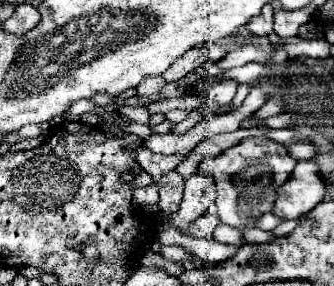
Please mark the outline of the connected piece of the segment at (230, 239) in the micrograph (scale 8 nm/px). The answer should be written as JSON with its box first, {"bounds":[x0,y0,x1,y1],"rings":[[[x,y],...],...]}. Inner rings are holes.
{"bounds":[213,222,246,247],"rings":[[[220,222],[213,233],[213,238],[216,241],[224,244],[235,245],[237,247],[244,245],[246,242],[243,239],[241,230],[231,227],[225,223]]]}

